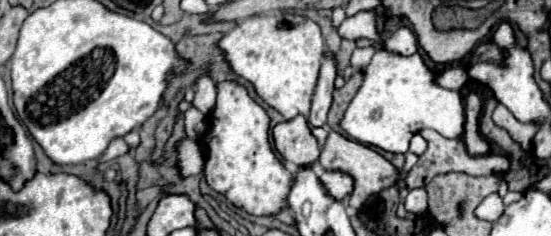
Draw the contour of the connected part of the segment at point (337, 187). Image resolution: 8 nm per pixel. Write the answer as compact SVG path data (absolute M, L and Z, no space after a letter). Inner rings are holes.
M322 170L320 176L322 184L326 184L326 192L330 192L330 196L334 196L334 200L342 202L350 196L350 192L354 190L354 180L350 180L350 174L346 172L326 172Z

